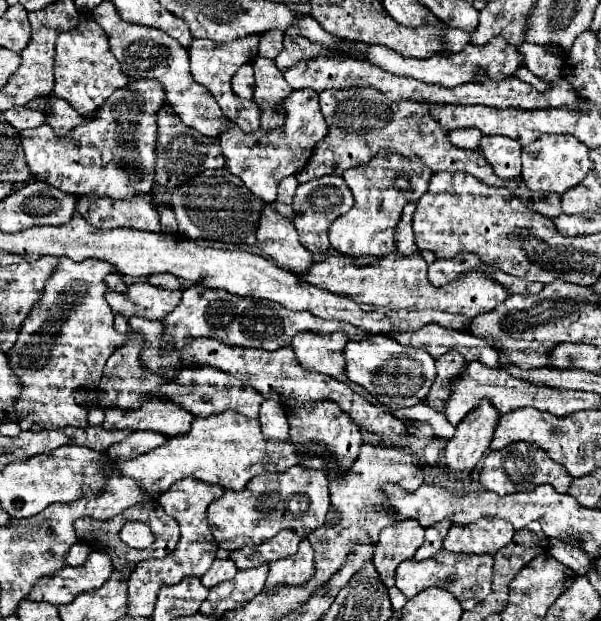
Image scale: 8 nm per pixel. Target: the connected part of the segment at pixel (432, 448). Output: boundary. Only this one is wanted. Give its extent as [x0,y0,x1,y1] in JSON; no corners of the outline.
[424,437,448,465]

